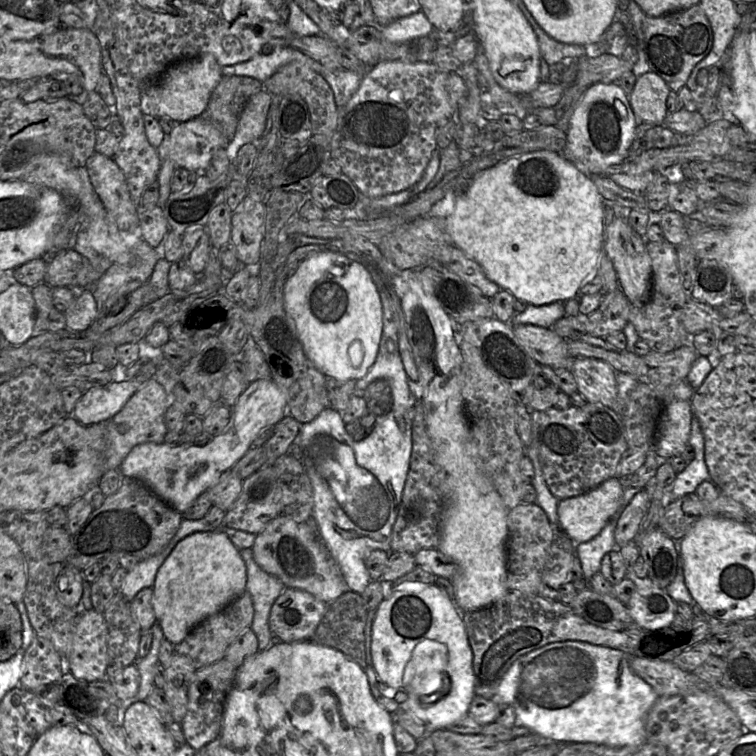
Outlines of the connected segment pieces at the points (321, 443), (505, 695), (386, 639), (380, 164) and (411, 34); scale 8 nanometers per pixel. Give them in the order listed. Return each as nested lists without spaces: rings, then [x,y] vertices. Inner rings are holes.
[[[368,263],[365,267],[380,294],[383,330],[376,360],[367,374],[356,381],[356,390],[363,391],[373,381],[384,379],[389,384],[392,408],[387,414],[376,416],[370,434],[360,441],[355,441],[345,430],[341,413],[328,407],[312,421],[302,424],[298,438],[301,462],[313,488],[312,521],[338,563],[347,589],[358,594],[362,594],[372,580],[365,566],[370,552],[391,552],[392,529],[410,465],[413,406],[418,400],[417,383],[408,379],[400,356],[387,285],[374,266]]]
[[[563,641],[547,644],[516,660],[504,674],[496,694],[492,700],[511,705],[516,713],[516,726],[525,726],[547,740],[573,743],[596,743],[611,747],[640,747],[646,740],[646,720],[651,707],[658,696],[654,689],[642,678],[637,676],[629,666],[629,655],[604,646],[592,645],[581,641]]]
[[[416,582],[400,584],[389,598],[380,603],[372,623],[371,654],[373,668],[378,679],[384,683],[384,691],[389,693],[402,709],[409,710],[429,730],[445,729],[468,714],[475,696],[473,652],[462,613],[435,584]],[[441,689],[445,689],[445,695],[437,701],[431,705],[420,703],[421,696],[432,695]]]
[[[399,60],[380,61],[371,66],[363,75],[357,92],[352,96],[349,102],[342,108],[339,108],[337,112],[337,120],[332,134],[330,150],[330,157],[339,164],[342,173],[351,179],[361,195],[366,198],[379,198],[409,189],[421,179],[434,150],[437,149],[436,132],[438,128],[445,125],[454,117],[454,107],[451,104],[451,99],[448,92],[449,76],[449,73],[442,71],[432,62],[404,62]]]
[[[423,11],[410,16],[396,19],[380,27],[383,36],[391,43],[405,43],[414,39],[429,36],[434,30]]]

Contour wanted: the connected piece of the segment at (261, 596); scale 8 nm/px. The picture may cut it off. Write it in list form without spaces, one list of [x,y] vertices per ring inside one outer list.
[[[242,549],[240,555],[246,566],[246,591],[251,596],[254,609],[251,630],[258,639],[259,651],[263,651],[275,640],[269,627],[269,614],[273,603],[286,587],[255,562],[252,549]]]

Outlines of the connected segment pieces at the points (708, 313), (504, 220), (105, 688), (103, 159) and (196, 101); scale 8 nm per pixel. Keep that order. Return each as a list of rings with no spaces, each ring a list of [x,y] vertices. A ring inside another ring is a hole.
[[[691,296],[682,313],[682,323],[690,336],[702,331],[718,333],[718,324],[722,318],[716,308]]]
[[[538,150],[510,157],[475,175],[471,179],[467,191],[456,196],[453,213],[444,219],[448,240],[475,260],[483,268],[488,278],[498,284],[501,289],[509,291],[516,299],[523,300],[527,304],[542,306],[553,302],[565,303],[578,298],[582,283],[589,275],[596,272],[605,240],[606,203],[589,175],[579,170],[561,153],[549,150]]]
[[[70,672],[62,675],[58,682],[59,703],[68,708],[79,720],[104,715],[112,705],[117,705],[118,699],[114,688],[107,679],[97,681],[86,681],[75,678]]]
[[[94,152],[86,168],[96,193],[119,231],[137,234],[139,209],[133,204],[125,176],[114,159]]]
[[[210,53],[173,64],[156,82],[143,88],[141,99],[143,114],[157,118],[169,117],[176,122],[201,117],[221,78],[221,66]]]

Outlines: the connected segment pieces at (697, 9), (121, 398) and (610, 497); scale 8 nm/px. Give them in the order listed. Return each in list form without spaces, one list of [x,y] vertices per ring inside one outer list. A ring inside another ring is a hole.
[[[699,4],[663,16],[646,15],[643,33],[642,50],[650,71],[658,74],[674,92],[686,85],[694,67],[707,56],[713,45],[712,27]]]
[[[123,380],[91,388],[83,393],[73,413],[68,415],[83,425],[109,420],[120,412],[140,387],[141,383]]]
[[[612,477],[582,495],[560,500],[557,507],[558,523],[574,543],[587,542],[597,536],[612,519],[622,504],[623,495],[621,479]]]

